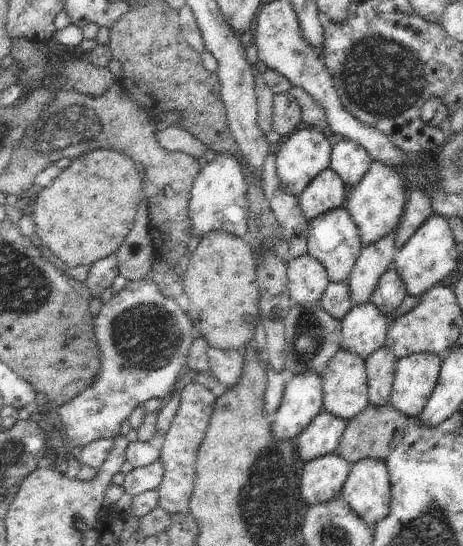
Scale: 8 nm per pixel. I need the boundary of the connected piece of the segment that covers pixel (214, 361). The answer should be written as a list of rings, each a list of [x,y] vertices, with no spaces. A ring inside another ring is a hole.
[[[208,348],[209,368],[213,376],[228,389],[237,386],[238,376],[243,372],[245,352],[235,349]]]

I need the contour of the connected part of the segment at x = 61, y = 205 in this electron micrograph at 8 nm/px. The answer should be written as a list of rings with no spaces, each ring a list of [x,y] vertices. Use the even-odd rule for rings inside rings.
[[[97,149],[78,156],[52,185],[38,194],[32,214],[36,234],[41,242],[67,267],[92,266],[98,260],[115,254],[134,225],[138,206],[142,200],[142,184],[139,167],[126,154],[107,149]]]

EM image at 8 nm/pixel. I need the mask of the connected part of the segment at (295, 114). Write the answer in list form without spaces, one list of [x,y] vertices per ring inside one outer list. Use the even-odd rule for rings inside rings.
[[[281,93],[273,99],[273,130],[281,137],[292,136],[303,126],[302,108],[289,93]]]

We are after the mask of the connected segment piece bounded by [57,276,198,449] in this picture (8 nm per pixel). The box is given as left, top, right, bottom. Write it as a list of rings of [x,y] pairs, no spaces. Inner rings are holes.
[[[149,276],[127,281],[126,286],[118,294],[114,294],[94,316],[91,330],[101,352],[100,369],[88,388],[57,409],[72,449],[84,448],[96,439],[114,439],[121,430],[122,422],[131,418],[133,411],[141,403],[145,404],[151,399],[169,398],[174,391],[174,384],[187,369],[186,360],[190,348],[198,338],[187,312],[180,309],[174,298],[164,297],[156,282]]]

